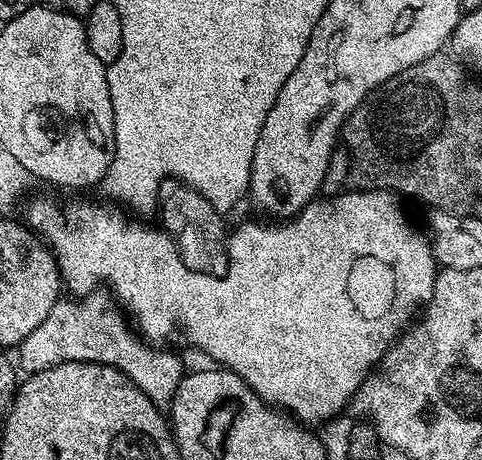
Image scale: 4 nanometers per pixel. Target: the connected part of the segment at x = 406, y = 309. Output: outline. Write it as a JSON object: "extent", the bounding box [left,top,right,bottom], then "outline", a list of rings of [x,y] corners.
{"extent":[25,189,440,425],"outline":[[[346,189],[341,195],[315,198],[314,202],[309,203],[299,215],[285,221],[242,223],[235,231],[233,228],[229,232],[228,262],[221,277],[217,274],[201,275],[199,271],[188,269],[180,261],[162,263],[163,232],[161,230],[158,230],[159,232],[149,231],[146,227],[130,227],[129,217],[131,218],[131,216],[118,205],[107,205],[105,202],[102,202],[103,204],[89,203],[88,200],[82,199],[79,203],[70,203],[66,208],[62,208],[60,204],[53,203],[50,199],[34,199],[26,211],[27,220],[25,219],[25,222],[28,224],[29,230],[41,237],[46,246],[54,252],[54,259],[58,262],[58,274],[62,276],[62,282],[67,292],[81,297],[106,285],[102,283],[111,283],[114,286],[112,294],[115,300],[129,312],[132,319],[132,314],[134,314],[133,322],[143,340],[154,345],[162,345],[165,344],[162,343],[165,339],[173,337],[174,331],[182,330],[186,334],[187,341],[195,343],[208,358],[215,359],[218,362],[215,364],[221,365],[225,370],[235,371],[260,396],[263,403],[289,413],[303,425],[314,425],[310,423],[326,423],[329,419],[336,418],[342,410],[344,412],[347,410],[358,386],[378,366],[378,362],[394,346],[398,336],[411,326],[412,320],[419,314],[420,308],[429,303],[434,295],[434,282],[440,268],[434,262],[430,240],[423,232],[421,235],[406,220],[406,211],[398,202],[400,202],[399,196],[393,191],[351,191]]]}

